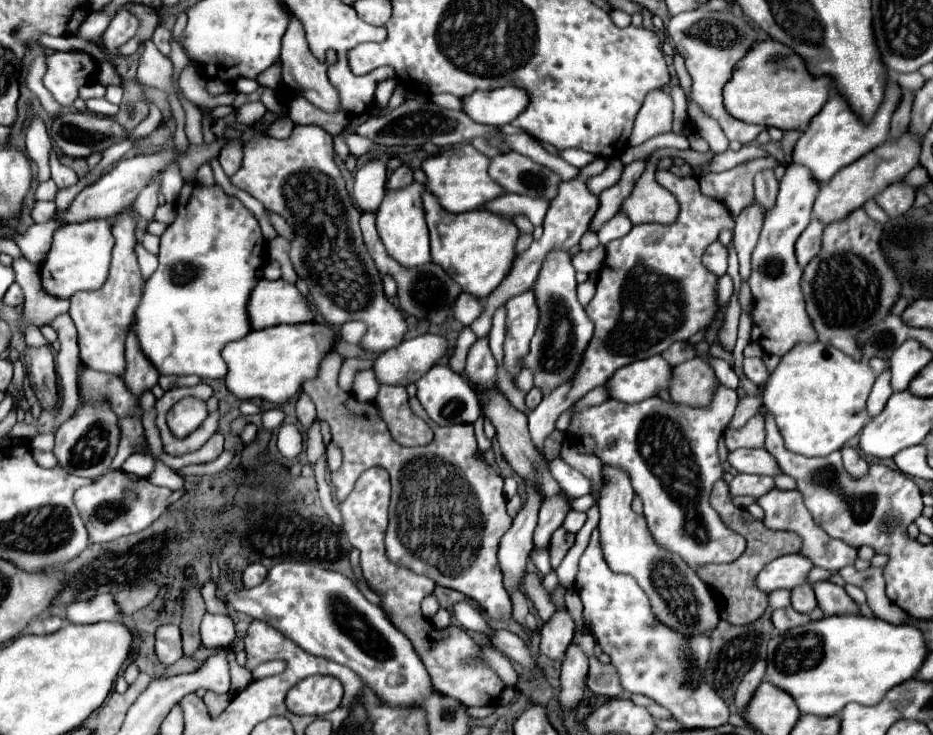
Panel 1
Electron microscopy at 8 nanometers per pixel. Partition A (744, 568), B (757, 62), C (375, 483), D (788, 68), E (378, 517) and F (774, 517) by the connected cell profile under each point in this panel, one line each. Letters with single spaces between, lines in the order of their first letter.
A
B D
C E
F

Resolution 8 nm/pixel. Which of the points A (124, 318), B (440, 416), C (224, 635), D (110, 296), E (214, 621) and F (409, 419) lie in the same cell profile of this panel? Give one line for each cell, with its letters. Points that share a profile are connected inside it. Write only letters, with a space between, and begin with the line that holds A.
A D
B
C E
F

